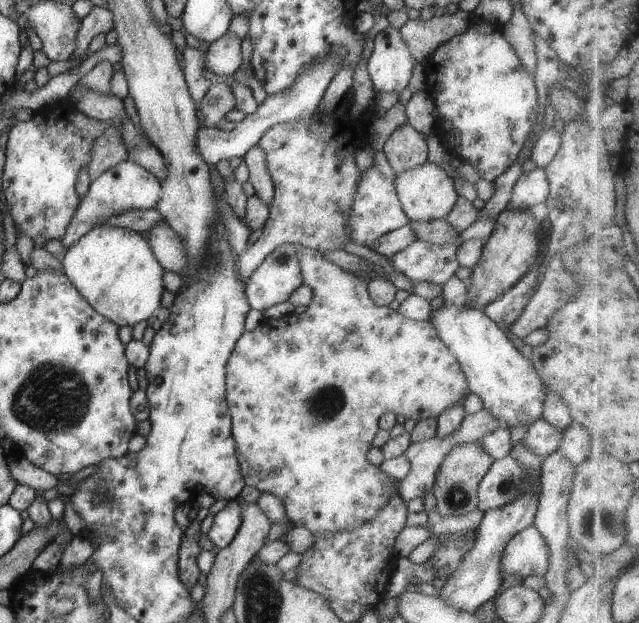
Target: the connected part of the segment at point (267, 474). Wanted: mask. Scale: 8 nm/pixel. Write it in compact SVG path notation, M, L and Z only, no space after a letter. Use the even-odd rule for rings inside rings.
M299 245L297 248L297 264L302 284L311 290L311 300L301 314L289 313L281 318L262 320L253 330L244 331L235 346L231 348L231 354L227 356L225 366L225 398L227 398L227 410L231 416L231 437L235 445L236 460L244 485L257 488L259 493L277 496L283 504L287 519L296 527L303 527L310 533L313 532L339 532L339 530L353 530L359 524L365 524L371 520L383 504L398 492L399 481L389 478L385 472L369 464L365 459L365 453L371 447L371 441L378 432L378 421L383 412L395 412L399 420L407 422L410 420L424 420L435 418L455 406L457 402L464 402L468 396L467 386L463 372L455 356L439 340L435 326L428 321L413 321L399 315L399 312L389 308L375 306L368 296L365 284L359 278L353 278L349 273L343 271L335 264L329 264L327 258L311 248ZM331 384L333 384L333 418L331 418Z

